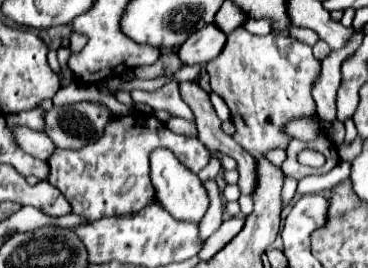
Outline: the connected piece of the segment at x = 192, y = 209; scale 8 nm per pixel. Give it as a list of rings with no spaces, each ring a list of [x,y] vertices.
[[[154,149],[150,153],[150,177],[152,177],[152,185],[156,187],[156,199],[180,221],[194,221],[200,223],[200,219],[204,217],[206,209],[208,209],[208,195],[198,179],[196,173],[192,173],[190,169],[186,169],[172,151],[168,149]]]

